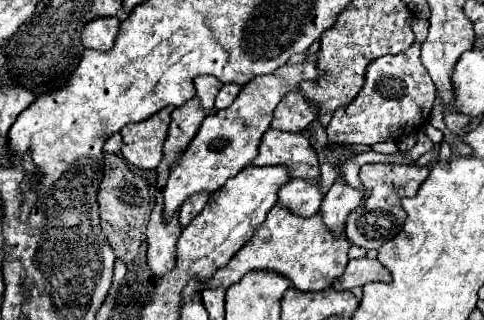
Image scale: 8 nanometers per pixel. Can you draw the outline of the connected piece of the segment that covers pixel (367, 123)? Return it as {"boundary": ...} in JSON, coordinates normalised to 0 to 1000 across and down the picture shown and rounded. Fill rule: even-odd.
{"boundary":[[[860,50],[851,75],[864,75],[864,88],[855,88],[855,138],[831,169],[802,169],[769,188],[756,213],[756,250],[740,300],[719,331],[707,331],[686,356],[686,375],[674,394],[678,438],[686,450],[769,456],[777,444],[814,444],[826,425],[860,419],[880,388],[901,306],[893,244],[868,194],[868,144],[884,113],[884,63]]]}

